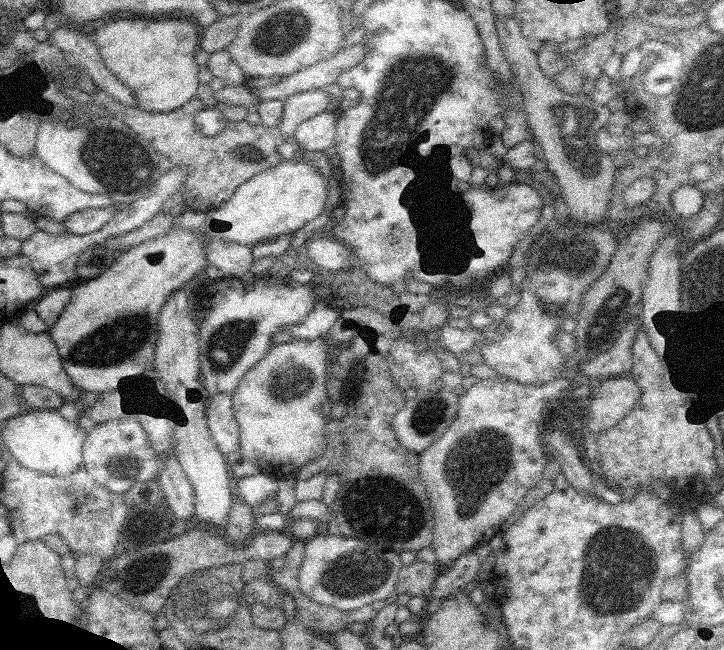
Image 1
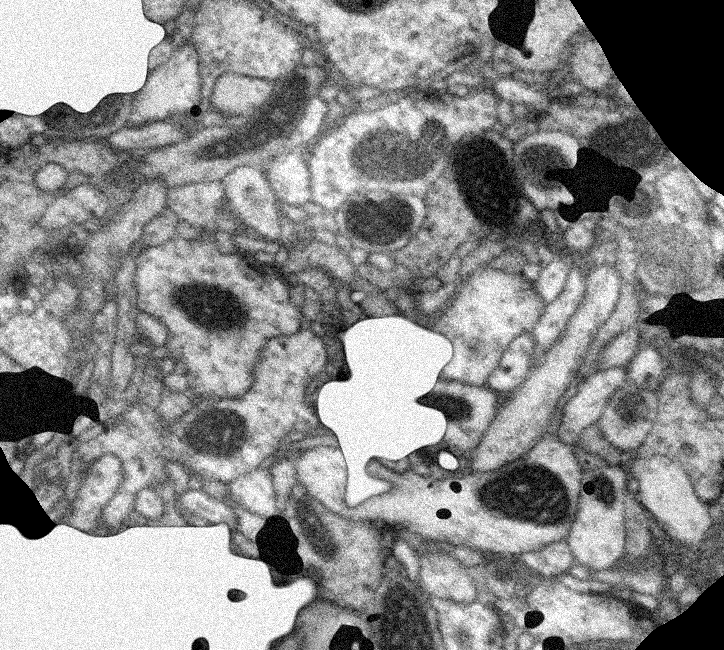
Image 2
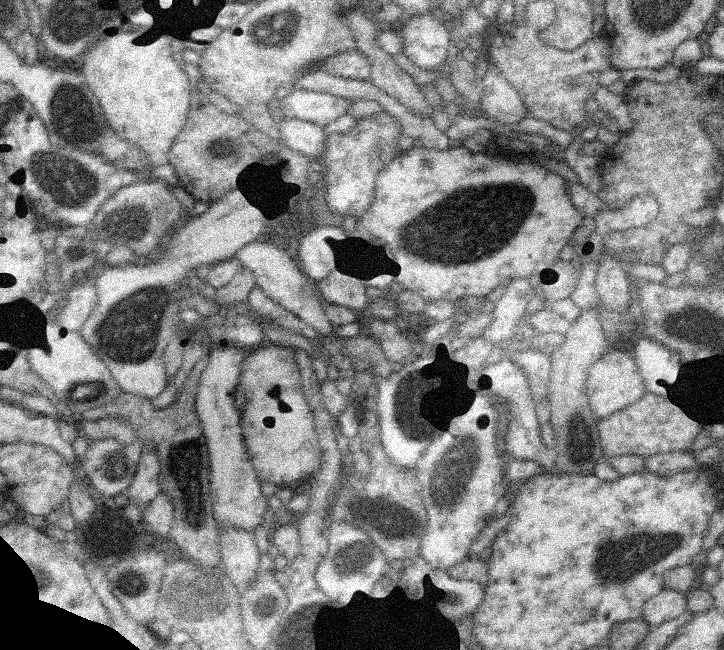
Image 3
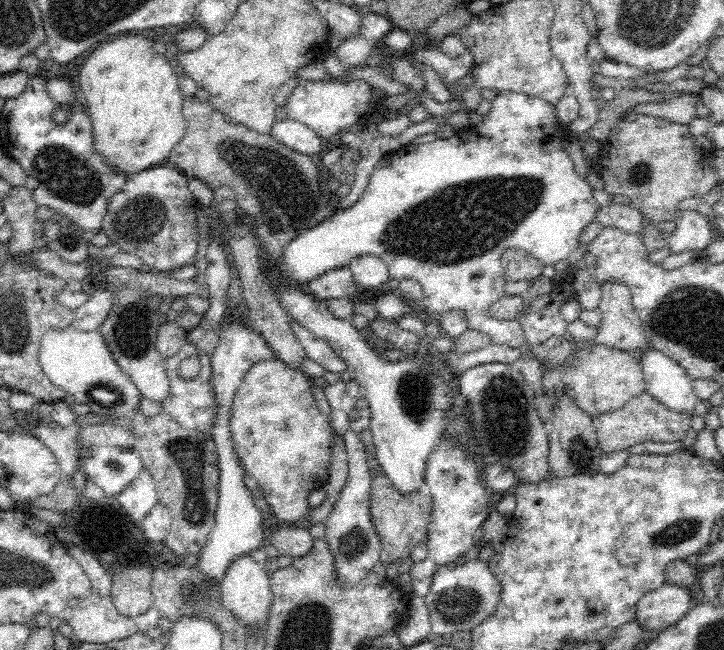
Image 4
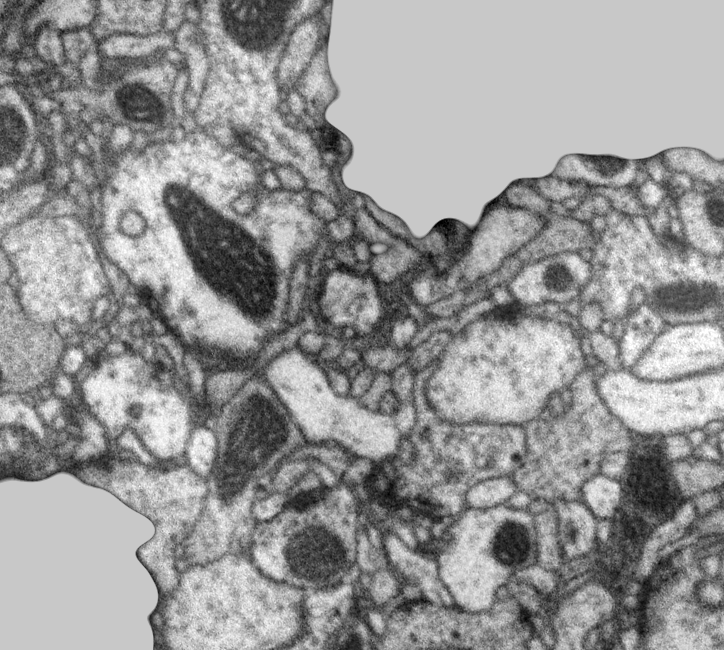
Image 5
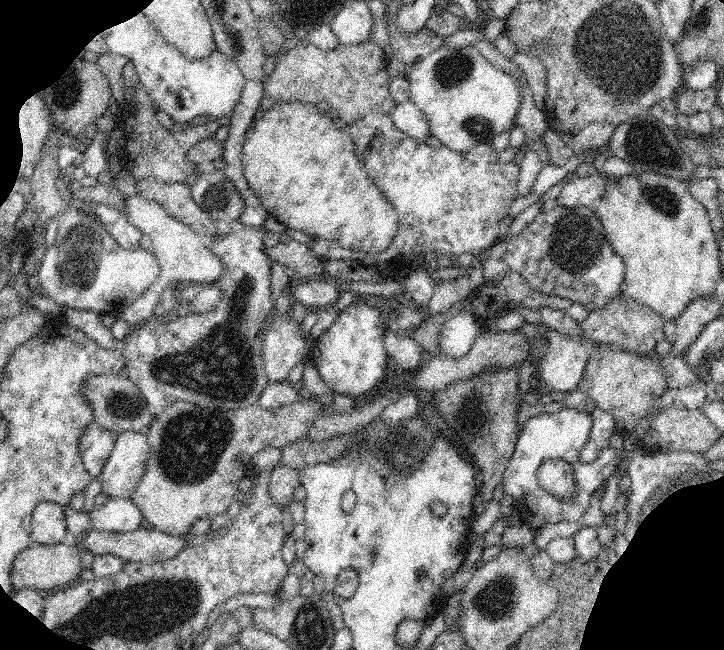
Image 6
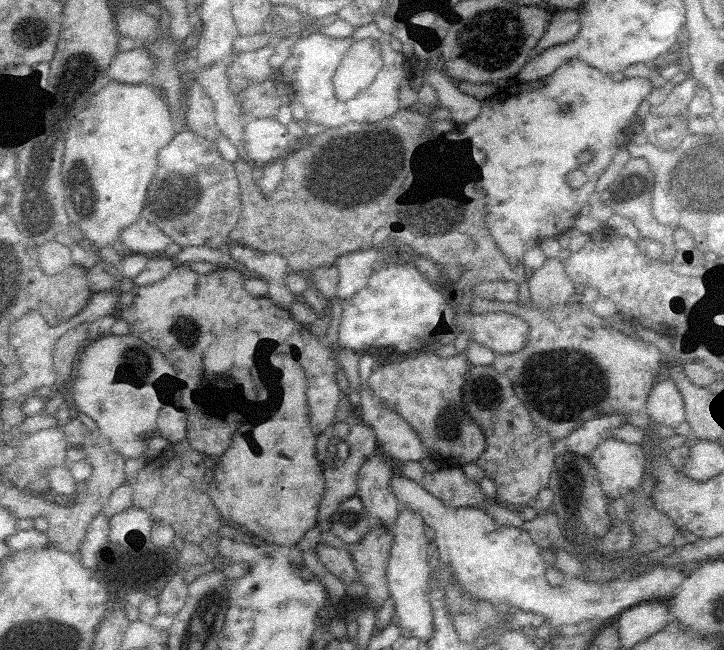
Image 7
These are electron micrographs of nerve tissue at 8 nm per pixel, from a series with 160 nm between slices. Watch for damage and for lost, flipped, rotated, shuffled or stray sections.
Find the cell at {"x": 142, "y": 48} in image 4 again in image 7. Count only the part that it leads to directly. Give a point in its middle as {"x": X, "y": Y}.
{"x": 112, "y": 150}

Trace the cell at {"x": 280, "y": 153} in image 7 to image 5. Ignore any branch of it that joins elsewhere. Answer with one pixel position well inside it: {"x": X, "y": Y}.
{"x": 201, "y": 454}

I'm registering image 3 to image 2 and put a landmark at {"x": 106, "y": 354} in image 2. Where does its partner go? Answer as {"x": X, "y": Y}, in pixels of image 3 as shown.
{"x": 514, "y": 117}

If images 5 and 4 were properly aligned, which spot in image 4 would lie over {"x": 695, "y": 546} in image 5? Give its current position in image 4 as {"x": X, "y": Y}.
{"x": 56, "y": 582}

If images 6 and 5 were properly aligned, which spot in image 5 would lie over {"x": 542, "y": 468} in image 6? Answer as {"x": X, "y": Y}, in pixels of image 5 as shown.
{"x": 140, "y": 387}

